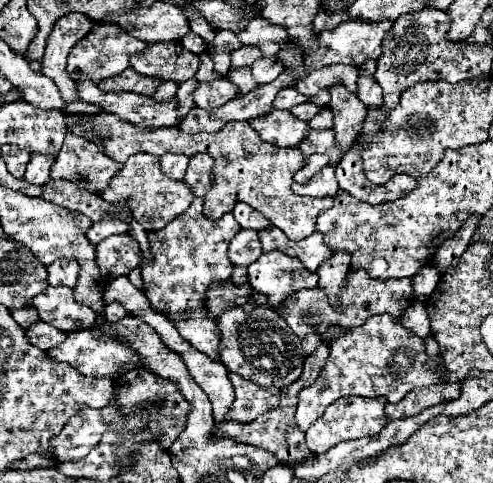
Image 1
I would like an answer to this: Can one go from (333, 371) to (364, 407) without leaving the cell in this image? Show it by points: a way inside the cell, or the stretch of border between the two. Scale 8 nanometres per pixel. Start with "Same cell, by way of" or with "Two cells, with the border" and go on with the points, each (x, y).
Two cells, with the border (304, 434), (324, 414), (326, 408), (337, 402), (340, 398), (353, 395), (365, 396), (366, 398), (383, 396), (387, 398), (387, 403)

